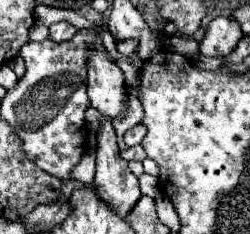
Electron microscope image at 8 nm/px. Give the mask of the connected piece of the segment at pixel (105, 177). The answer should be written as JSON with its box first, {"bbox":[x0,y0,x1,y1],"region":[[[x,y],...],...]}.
{"bbox":[94,115,140,217],"region":[[[100,115],[100,127],[98,127],[98,149],[96,149],[96,177],[94,177],[94,189],[98,189],[98,195],[120,213],[120,217],[126,217],[126,213],[136,205],[140,193],[138,177],[128,169],[128,161],[120,157],[118,145],[116,145],[116,133],[112,127],[112,121],[104,115]]]}

